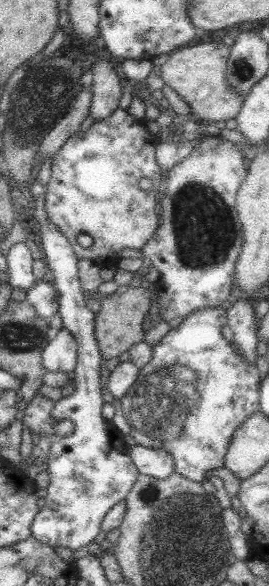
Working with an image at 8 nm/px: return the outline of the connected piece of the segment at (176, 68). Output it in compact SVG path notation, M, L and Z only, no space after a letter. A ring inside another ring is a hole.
M220 40L213 43L199 43L192 47L175 49L169 59L160 66L161 78L165 86L170 86L188 102L192 114L201 122L214 123L235 119L241 111L243 98L231 92L227 84L226 62L230 57L231 48Z

